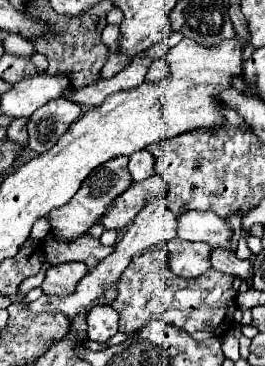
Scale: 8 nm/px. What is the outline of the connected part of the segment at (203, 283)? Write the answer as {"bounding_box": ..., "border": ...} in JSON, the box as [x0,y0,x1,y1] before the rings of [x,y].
{"bounding_box":[113,250,237,340],"border":[[[151,250],[139,254],[131,260],[127,270],[117,282],[117,298],[113,300],[115,310],[121,314],[119,332],[133,334],[151,320],[161,320],[183,328],[195,340],[205,340],[211,336],[225,334],[233,324],[233,312],[237,292],[233,290],[233,276],[211,268],[211,272],[201,274],[193,280],[177,278],[167,262],[165,250]]]}

